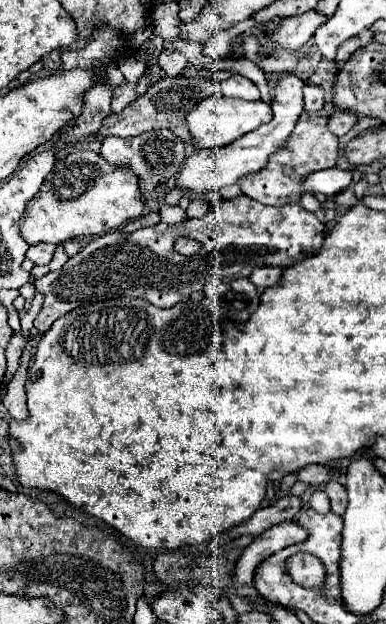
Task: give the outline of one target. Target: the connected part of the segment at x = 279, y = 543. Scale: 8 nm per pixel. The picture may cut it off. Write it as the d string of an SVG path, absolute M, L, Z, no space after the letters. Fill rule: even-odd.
M291 520L291 522L281 522L271 526L269 530L265 530L261 536L257 536L243 552L243 556L237 560L235 566L235 582L239 584L253 584L253 574L255 568L259 566L261 558L271 556L277 550L283 550L291 544L299 544L307 540L307 530L303 530L299 526L299 522Z

